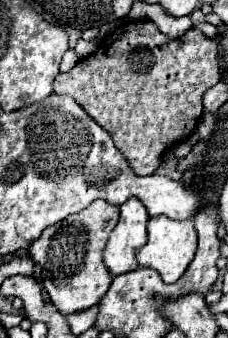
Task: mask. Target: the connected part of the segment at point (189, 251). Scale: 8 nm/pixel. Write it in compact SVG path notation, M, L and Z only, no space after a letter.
M159 215L149 219L147 231L149 231L149 241L137 253L139 265L155 269L165 283L175 283L185 273L197 251L197 231L193 227L193 221L173 221L165 215Z

